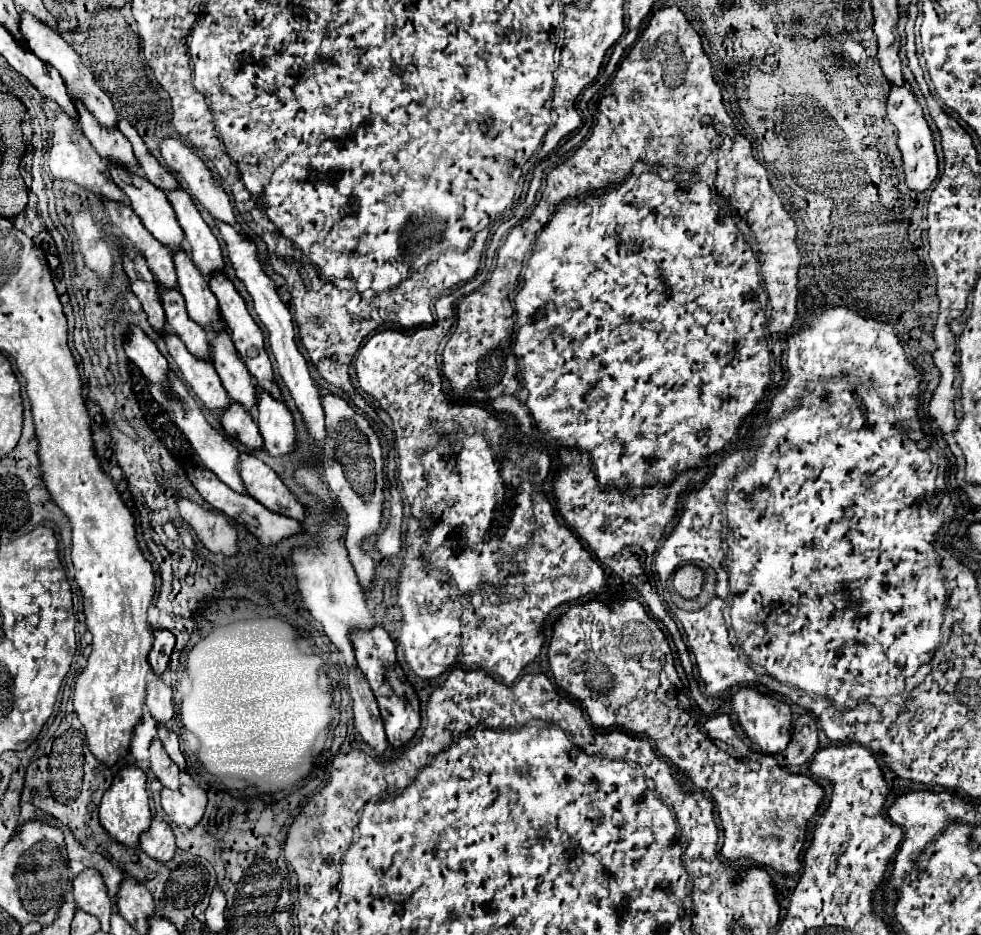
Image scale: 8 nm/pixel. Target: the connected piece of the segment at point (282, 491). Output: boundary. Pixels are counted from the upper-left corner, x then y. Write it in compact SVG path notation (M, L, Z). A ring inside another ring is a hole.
M243 453L239 471L249 495L253 495L253 499L257 499L269 511L293 517L297 521L303 521L307 517L307 507L299 503L299 499L287 489L287 485L277 477L271 467Z

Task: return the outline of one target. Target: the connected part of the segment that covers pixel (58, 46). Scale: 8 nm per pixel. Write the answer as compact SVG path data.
M21 13L21 33L25 33L25 39L29 41L31 51L33 51L43 63L55 67L55 69L61 73L61 77L63 77L63 81L65 81L65 85L67 85L67 91L69 91L79 103L83 103L83 105L89 109L89 113L93 113L93 117L99 121L99 125L103 125L103 127L109 129L109 131L115 131L115 129L117 129L117 111L115 111L115 107L113 107L109 95L103 93L97 83L91 83L91 69L87 69L87 67L81 63L81 59L77 57L77 53L73 51L73 47L69 47L57 31L49 29L47 25L41 25L41 21L37 21L35 17L29 17L29 13Z

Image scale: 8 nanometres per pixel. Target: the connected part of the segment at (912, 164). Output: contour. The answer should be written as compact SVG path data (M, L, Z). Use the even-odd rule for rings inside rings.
M905 83L903 87L891 87L889 99L887 99L887 117L889 121L897 127L899 131L899 139L897 139L897 147L901 151L901 159L903 159L903 169L905 169L905 183L911 191L925 191L937 177L937 155L935 155L935 147L933 147L933 137L931 137L931 129L923 119L923 111L919 107L919 103L915 101L911 87Z

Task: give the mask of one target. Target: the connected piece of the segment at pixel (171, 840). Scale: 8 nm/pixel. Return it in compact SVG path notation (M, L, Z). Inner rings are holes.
M153 817L149 829L139 835L139 847L157 861L169 861L177 849L175 835L169 823L161 821L159 817Z

